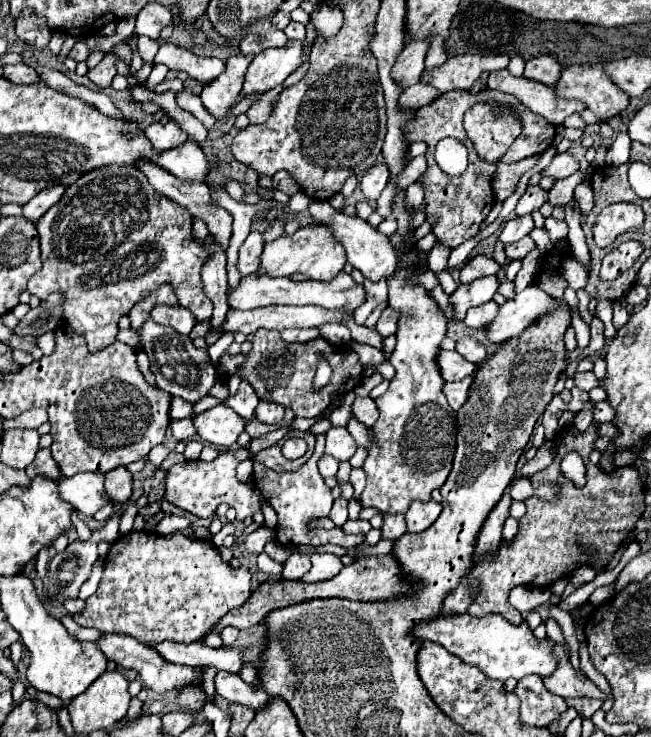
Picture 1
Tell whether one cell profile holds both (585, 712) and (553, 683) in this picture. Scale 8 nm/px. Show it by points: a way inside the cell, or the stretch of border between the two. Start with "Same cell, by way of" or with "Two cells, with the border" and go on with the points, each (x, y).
Two cells, with the border (565, 699), (588, 697), (603, 700)

